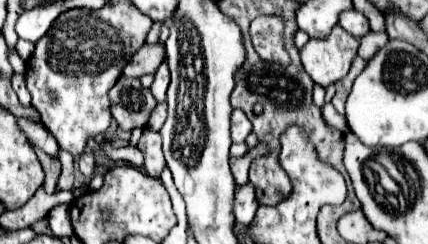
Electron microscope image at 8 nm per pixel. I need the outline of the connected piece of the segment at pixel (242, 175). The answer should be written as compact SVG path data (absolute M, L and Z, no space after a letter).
M256 145L252 151L248 151L248 155L244 155L241 158L235 158L230 156L230 167L234 176L237 186L242 186L248 182L248 173L252 161L258 157L258 155L264 155L268 149L264 149L264 145Z

